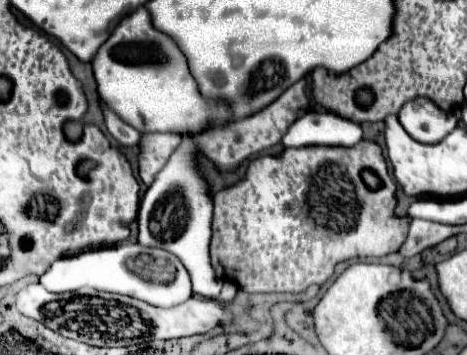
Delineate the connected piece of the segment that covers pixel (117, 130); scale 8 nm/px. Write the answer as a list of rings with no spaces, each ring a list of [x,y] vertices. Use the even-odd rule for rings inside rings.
[[[100,99],[100,107],[102,107],[102,113],[104,113],[104,121],[106,121],[106,127],[110,131],[110,135],[124,147],[134,147],[140,143],[142,139],[142,133],[138,129],[134,129],[132,125],[128,125],[126,121],[122,121],[102,99]]]

